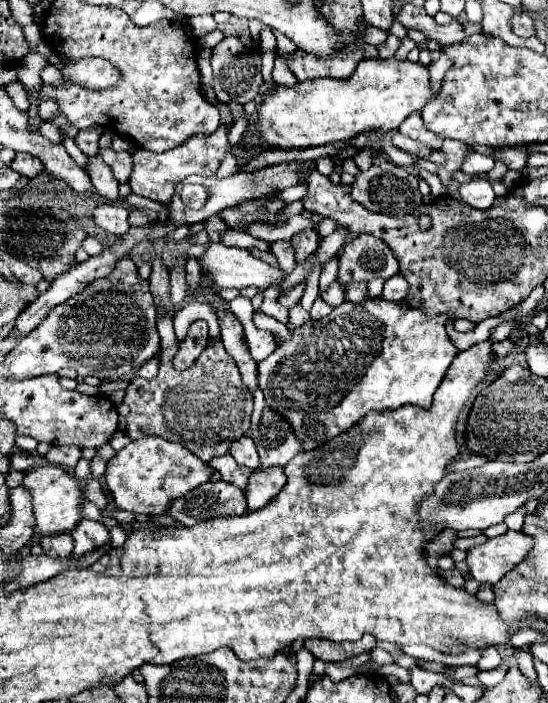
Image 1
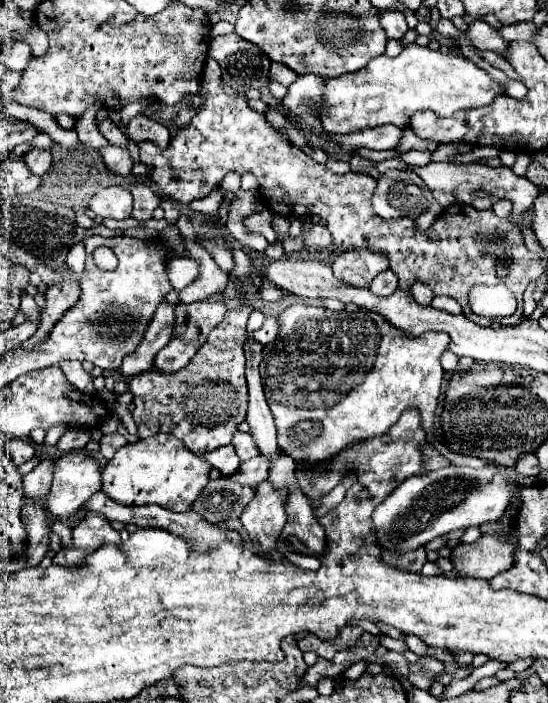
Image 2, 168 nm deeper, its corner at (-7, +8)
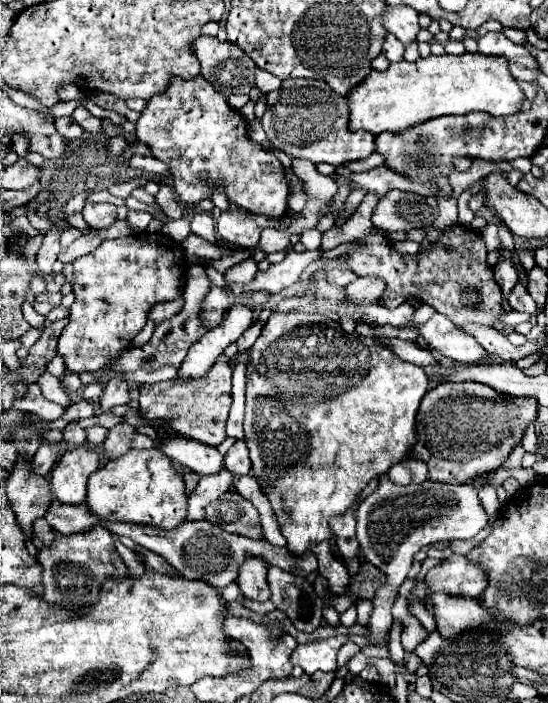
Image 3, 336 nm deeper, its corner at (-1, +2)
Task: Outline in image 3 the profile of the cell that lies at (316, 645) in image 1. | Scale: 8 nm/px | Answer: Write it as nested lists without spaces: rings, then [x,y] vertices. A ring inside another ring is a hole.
[[[336,636],[320,642],[298,644],[294,654],[290,656],[290,662],[292,666],[302,666],[304,674],[308,676],[312,676],[314,672],[336,672],[336,652],[344,642],[348,642],[346,636]]]

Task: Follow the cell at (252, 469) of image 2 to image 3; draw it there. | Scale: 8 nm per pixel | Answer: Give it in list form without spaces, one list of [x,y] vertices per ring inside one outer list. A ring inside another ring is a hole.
[[[222,470],[218,474],[212,476],[202,476],[196,490],[188,496],[188,510],[186,510],[186,522],[196,522],[196,520],[204,520],[204,508],[218,500],[218,496],[222,496],[228,488],[234,486],[234,480],[230,476],[228,470]]]

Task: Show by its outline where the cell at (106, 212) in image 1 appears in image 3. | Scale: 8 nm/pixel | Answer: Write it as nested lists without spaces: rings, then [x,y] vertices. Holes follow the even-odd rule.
[[[86,204],[82,210],[86,224],[94,230],[110,228],[116,220],[116,206],[114,204]]]

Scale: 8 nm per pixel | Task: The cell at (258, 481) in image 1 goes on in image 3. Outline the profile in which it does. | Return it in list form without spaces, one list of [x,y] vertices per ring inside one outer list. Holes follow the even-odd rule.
[[[250,558],[240,566],[240,574],[238,574],[236,584],[238,584],[244,598],[256,600],[256,602],[266,602],[270,598],[266,570],[268,570],[268,564],[258,558]]]

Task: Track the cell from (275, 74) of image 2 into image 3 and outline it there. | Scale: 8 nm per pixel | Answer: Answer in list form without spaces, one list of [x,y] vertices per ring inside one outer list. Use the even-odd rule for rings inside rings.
[[[256,70],[256,86],[258,86],[258,90],[262,94],[268,94],[272,90],[278,90],[280,84],[282,84],[280,78],[276,78],[276,76],[272,76],[272,74],[264,72],[264,70]]]

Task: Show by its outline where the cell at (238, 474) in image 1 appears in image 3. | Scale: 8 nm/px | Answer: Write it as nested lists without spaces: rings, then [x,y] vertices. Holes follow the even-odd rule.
[[[166,436],[162,438],[160,450],[174,462],[206,476],[206,474],[218,474],[224,468],[224,456],[208,444],[202,444],[198,440],[186,438],[186,436]]]

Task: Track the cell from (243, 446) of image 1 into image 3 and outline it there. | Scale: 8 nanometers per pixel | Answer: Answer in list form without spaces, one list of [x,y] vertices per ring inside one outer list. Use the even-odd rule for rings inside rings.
[[[244,440],[234,442],[234,446],[224,456],[224,464],[230,472],[236,472],[236,474],[248,474],[250,472],[250,458],[248,458],[248,448],[246,448]]]

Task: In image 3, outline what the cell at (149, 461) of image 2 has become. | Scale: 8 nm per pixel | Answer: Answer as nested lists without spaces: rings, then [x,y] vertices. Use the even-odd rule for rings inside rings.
[[[158,448],[130,450],[122,458],[106,462],[88,478],[86,506],[96,518],[106,522],[128,522],[172,530],[184,522],[186,500],[184,480],[176,474],[170,458]]]

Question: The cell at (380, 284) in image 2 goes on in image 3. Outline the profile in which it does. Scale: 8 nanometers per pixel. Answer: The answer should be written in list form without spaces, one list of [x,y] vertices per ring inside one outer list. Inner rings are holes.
[[[358,278],[350,286],[346,286],[346,294],[354,298],[354,302],[374,302],[386,290],[384,280],[380,278]]]

